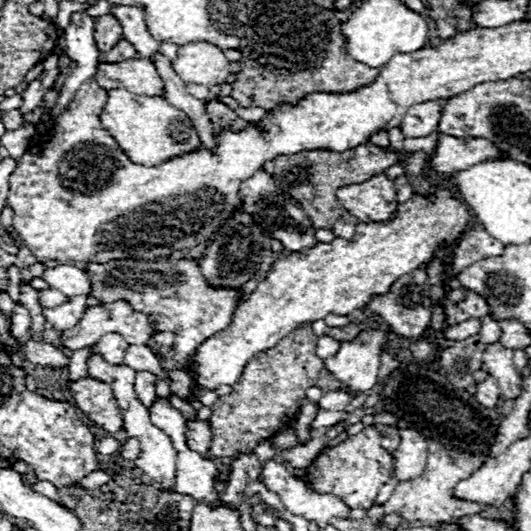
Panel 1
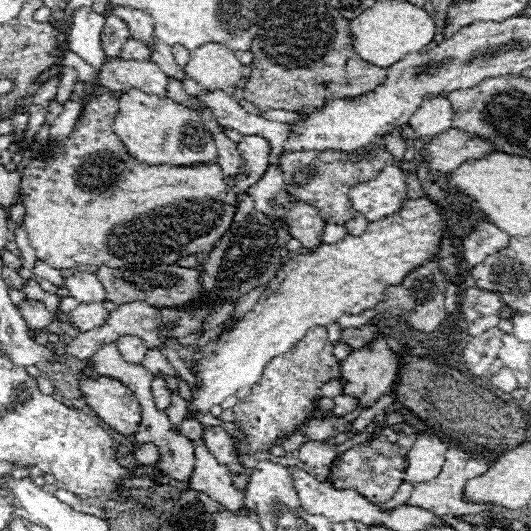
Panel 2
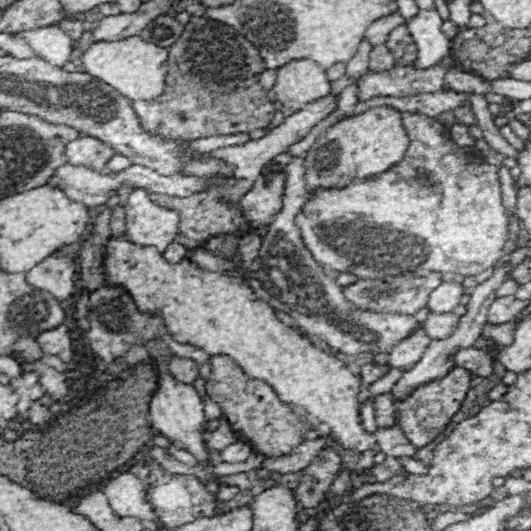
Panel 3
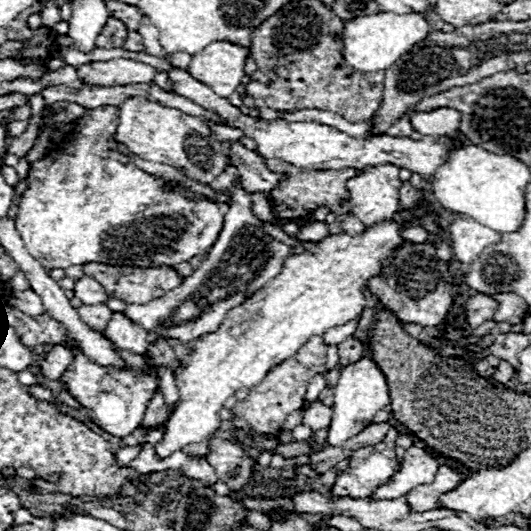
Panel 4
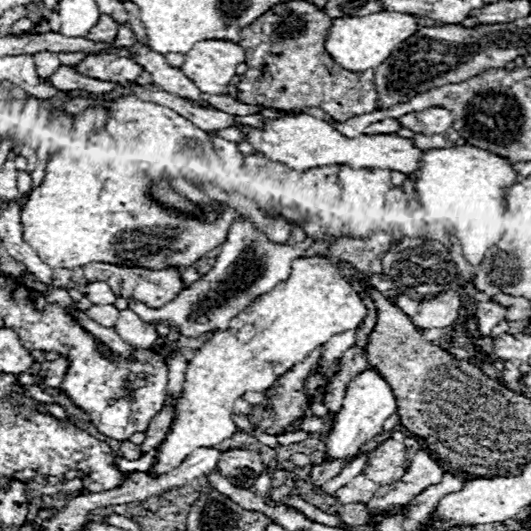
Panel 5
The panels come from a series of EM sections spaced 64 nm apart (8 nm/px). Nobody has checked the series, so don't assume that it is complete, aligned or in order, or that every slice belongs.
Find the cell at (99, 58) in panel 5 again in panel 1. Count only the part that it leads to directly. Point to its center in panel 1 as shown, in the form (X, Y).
(138, 75)

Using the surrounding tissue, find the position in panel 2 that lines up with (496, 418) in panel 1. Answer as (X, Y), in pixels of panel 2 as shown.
(514, 412)

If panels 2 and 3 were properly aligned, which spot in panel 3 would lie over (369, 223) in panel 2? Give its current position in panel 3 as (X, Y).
(160, 252)

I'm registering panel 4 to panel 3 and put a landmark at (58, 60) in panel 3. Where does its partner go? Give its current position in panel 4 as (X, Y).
(456, 24)

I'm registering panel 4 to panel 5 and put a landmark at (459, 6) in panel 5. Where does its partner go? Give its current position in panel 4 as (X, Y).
(468, 8)

